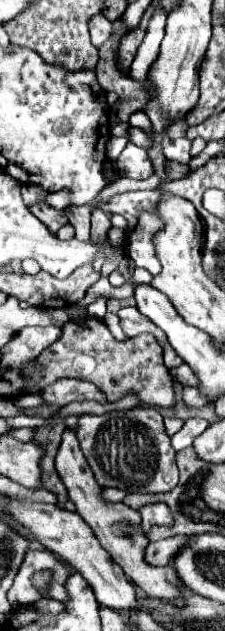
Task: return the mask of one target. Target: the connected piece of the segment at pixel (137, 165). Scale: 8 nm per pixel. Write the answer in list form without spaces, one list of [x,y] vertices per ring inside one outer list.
[[[128,142],[128,146],[122,150],[120,158],[116,160],[120,176],[134,178],[134,180],[146,180],[148,176],[154,174],[154,166],[150,162],[150,156],[146,150],[134,146]]]

